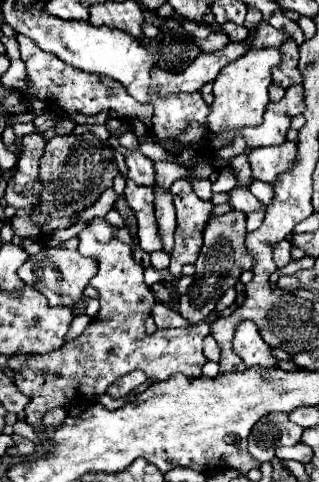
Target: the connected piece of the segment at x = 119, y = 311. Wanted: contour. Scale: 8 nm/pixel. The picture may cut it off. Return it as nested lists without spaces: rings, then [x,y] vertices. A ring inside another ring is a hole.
[[[92,218],[86,228],[78,234],[78,252],[98,260],[98,274],[90,280],[90,286],[98,290],[100,310],[88,324],[88,328],[74,340],[66,342],[60,350],[50,354],[36,354],[28,366],[16,374],[16,386],[20,392],[30,396],[26,412],[26,424],[42,428],[42,414],[56,407],[70,407],[82,401],[82,396],[100,398],[106,388],[132,370],[143,370],[153,382],[169,379],[176,373],[188,378],[202,375],[206,356],[202,354],[204,338],[210,334],[206,322],[188,328],[156,330],[156,334],[144,334],[146,314],[152,312],[156,298],[144,284],[142,266],[132,260],[130,246],[118,240],[118,228],[106,222],[106,218]],[[74,382],[77,389],[71,390],[65,383]],[[75,395],[75,396],[71,396]],[[44,396],[44,398],[42,398]]]

